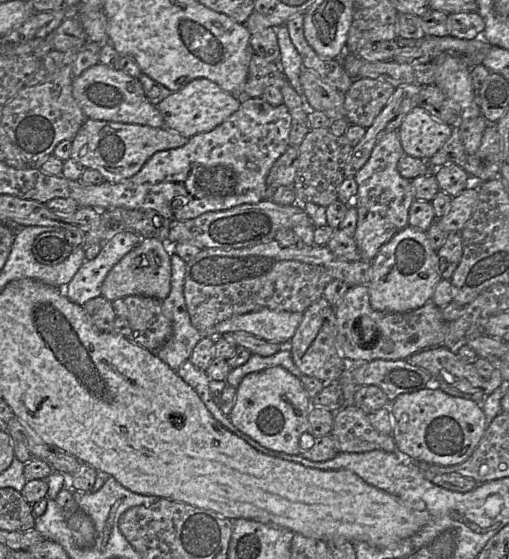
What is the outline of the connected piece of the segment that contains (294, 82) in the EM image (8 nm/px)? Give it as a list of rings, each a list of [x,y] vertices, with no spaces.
[[[285,25],[276,28],[275,33],[280,50],[279,66],[282,68],[290,85],[301,96],[306,104],[306,99],[300,83],[300,73],[302,67],[304,67],[302,58],[293,45]]]

